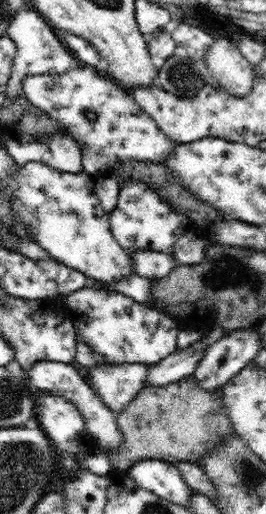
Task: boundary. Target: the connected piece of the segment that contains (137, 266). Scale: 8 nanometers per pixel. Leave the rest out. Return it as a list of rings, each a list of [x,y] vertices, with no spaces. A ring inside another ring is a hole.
[[[136,250],[136,252],[130,251],[129,254],[132,257],[135,274],[150,280],[167,277],[178,265],[170,251]]]

